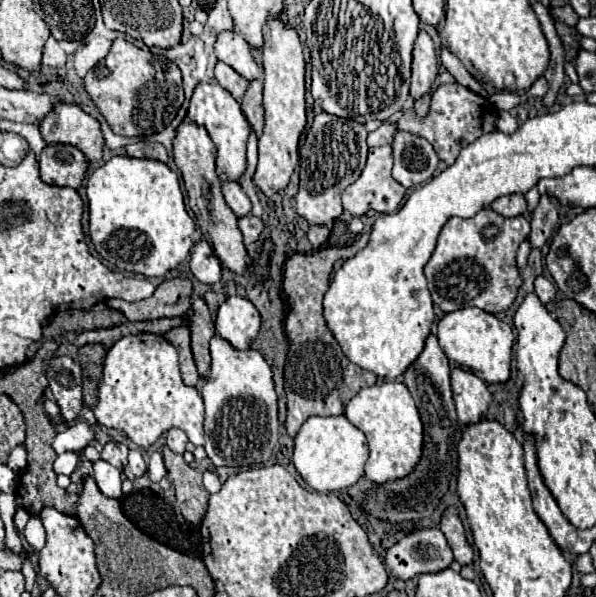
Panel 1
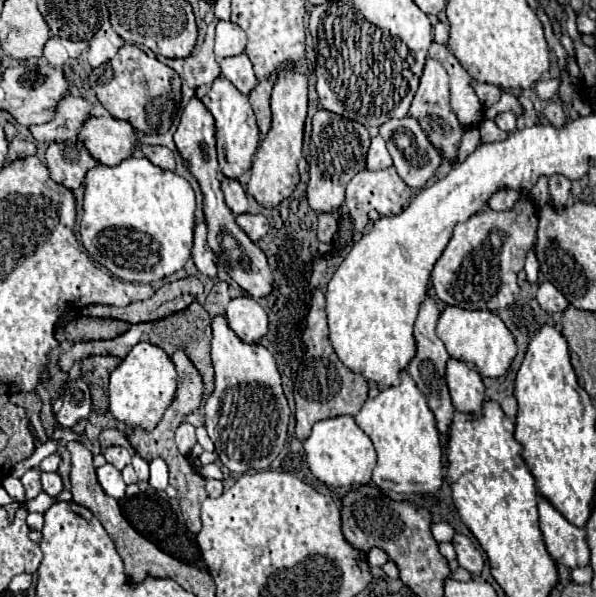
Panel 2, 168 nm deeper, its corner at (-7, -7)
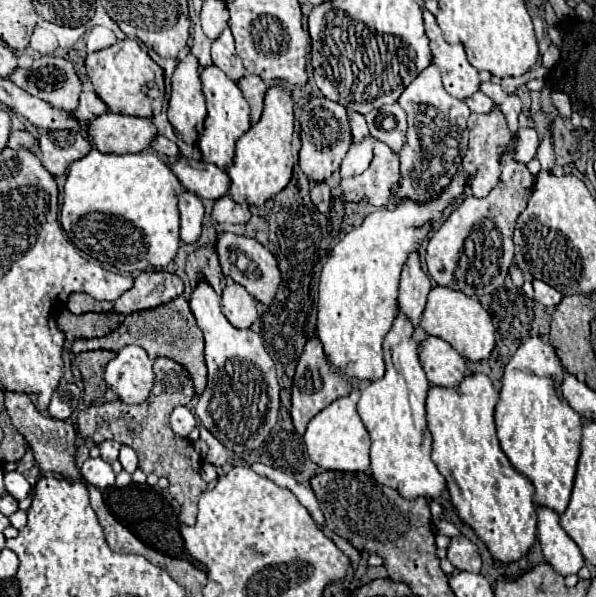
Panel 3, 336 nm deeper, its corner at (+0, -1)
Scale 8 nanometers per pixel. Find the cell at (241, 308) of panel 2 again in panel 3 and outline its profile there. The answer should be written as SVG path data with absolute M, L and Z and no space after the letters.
M228 283L222 293L222 313L238 329L248 329L256 319L256 301L254 297L238 283Z

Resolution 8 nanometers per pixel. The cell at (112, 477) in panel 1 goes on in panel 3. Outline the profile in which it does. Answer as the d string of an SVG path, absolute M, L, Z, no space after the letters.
M102 457L84 461L84 465L80 467L80 471L82 471L82 477L84 477L90 485L94 485L94 487L98 487L98 489L102 489L102 491L108 489L108 487L112 487L112 485L114 485L114 479L116 479L110 463L106 463Z

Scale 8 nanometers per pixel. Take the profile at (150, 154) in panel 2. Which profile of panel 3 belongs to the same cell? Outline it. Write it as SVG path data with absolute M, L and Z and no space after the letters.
M156 135L150 147L152 147L154 151L162 153L162 155L168 157L168 159L174 159L174 157L178 155L178 147L176 147L176 143L172 143L170 139L166 139L166 137L162 137L162 135Z

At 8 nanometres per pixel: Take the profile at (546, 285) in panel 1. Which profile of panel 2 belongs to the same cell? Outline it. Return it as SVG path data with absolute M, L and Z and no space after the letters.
M545 281L545 283L539 285L539 289L537 289L537 301L539 301L541 309L547 311L547 313L561 313L569 305L569 301L561 295L561 291L557 291L557 287L551 285L549 281Z

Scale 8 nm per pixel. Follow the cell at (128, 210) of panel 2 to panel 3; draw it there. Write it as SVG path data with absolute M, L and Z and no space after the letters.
M92 149L86 157L74 161L68 169L60 223L70 241L80 251L104 265L112 265L118 271L130 275L150 271L150 267L162 271L176 257L180 245L178 193L182 191L184 187L174 171L152 149L126 155L104 155L98 149Z

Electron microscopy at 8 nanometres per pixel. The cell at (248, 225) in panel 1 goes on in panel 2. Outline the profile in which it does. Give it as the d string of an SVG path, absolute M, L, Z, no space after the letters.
M241 213L235 217L237 225L249 235L251 241L259 241L267 231L269 231L269 223L265 219L265 215L257 213L257 215L251 215L251 213Z

